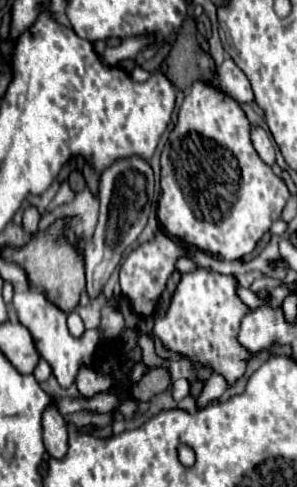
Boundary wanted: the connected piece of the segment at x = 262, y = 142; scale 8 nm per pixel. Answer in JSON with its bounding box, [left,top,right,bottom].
[251,126,275,166]

